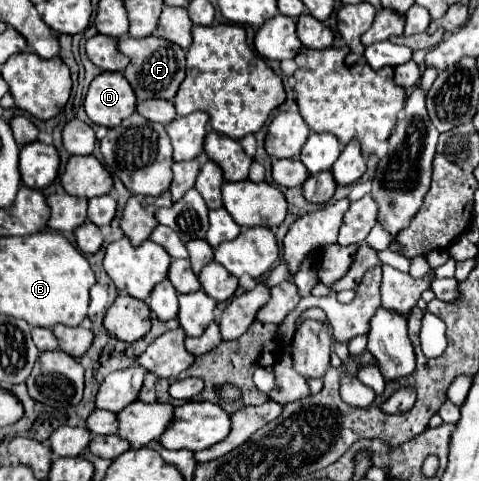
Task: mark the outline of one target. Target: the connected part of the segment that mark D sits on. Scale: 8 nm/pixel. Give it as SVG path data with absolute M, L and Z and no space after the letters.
M106 71L90 83L84 109L92 123L116 127L136 111L136 95L124 73Z

